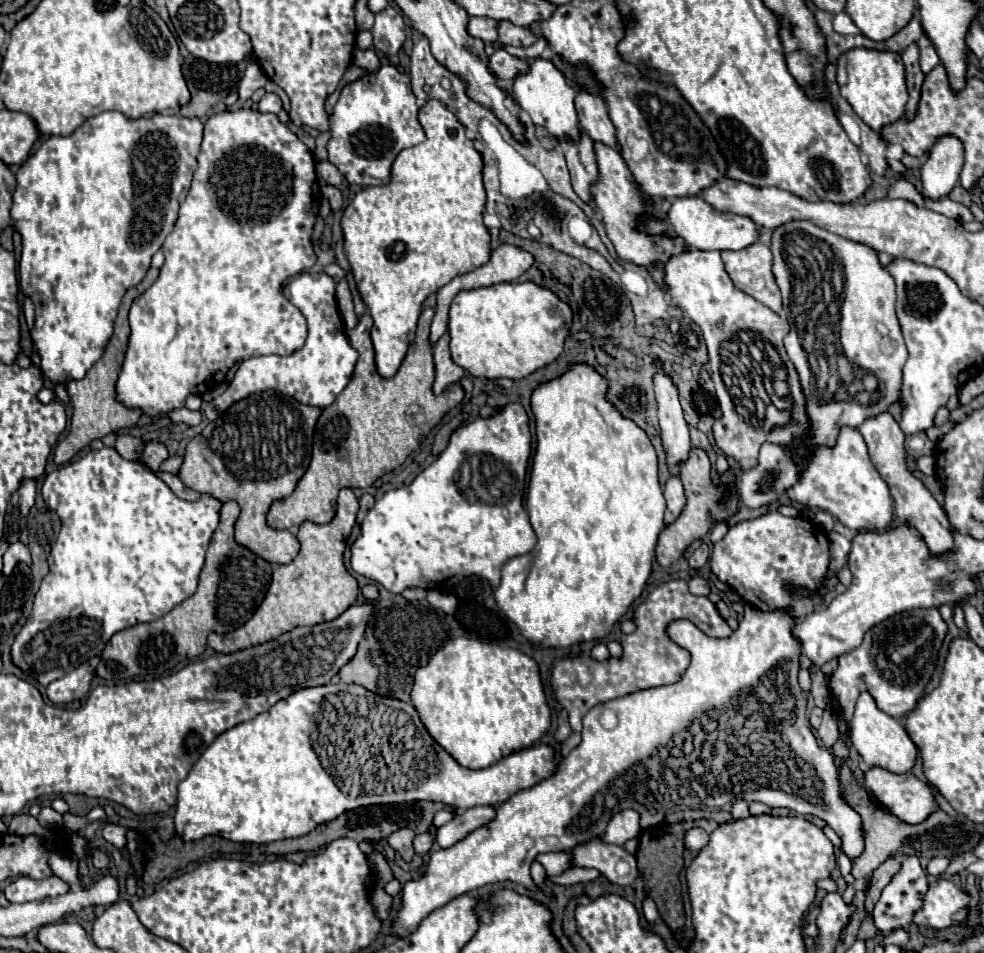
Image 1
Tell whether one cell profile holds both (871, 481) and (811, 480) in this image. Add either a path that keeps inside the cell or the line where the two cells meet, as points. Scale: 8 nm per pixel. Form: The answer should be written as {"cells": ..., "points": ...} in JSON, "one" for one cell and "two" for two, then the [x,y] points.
{"cells":"one","points":[[859,468]]}

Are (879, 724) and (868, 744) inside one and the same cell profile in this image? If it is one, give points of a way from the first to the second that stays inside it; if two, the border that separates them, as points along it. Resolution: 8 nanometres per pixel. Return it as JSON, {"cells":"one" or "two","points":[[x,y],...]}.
{"cells":"one","points":[[884,731]]}

